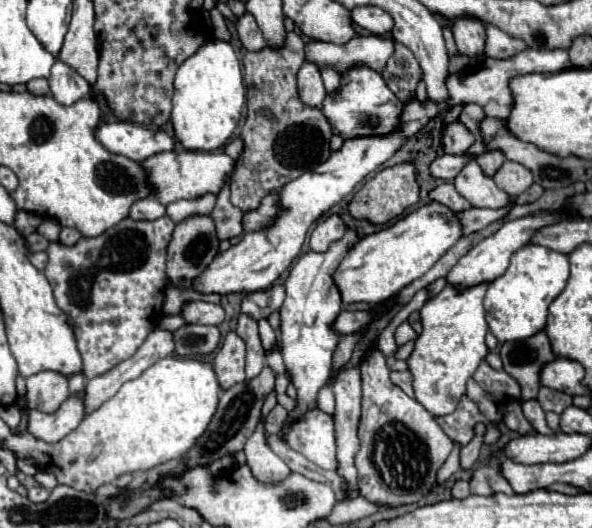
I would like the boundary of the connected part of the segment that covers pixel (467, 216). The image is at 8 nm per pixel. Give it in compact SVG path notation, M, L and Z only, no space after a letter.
M511 199L511 205L505 207L505 209L501 209L501 211L495 211L495 209L467 209L467 211L455 213L455 217L461 223L463 235L469 235L469 233L477 233L477 231L485 229L487 225L499 221L503 215L507 215L507 211L511 207L513 207L513 199Z

